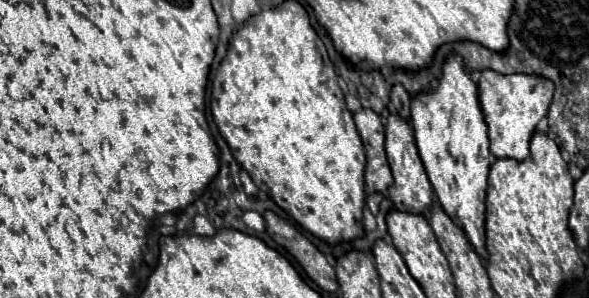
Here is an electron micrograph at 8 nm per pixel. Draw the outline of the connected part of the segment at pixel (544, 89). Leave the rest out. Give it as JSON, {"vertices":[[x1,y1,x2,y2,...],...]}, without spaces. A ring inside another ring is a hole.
{"vertices":[[485,69,479,79,479,101,485,113,485,121,489,127,491,139,491,153,499,159,513,157,513,159,527,159,529,157,529,141,531,135,547,115,549,103,553,99,555,85,547,81,547,77,539,77,537,73,511,73,503,75,493,69]]}

